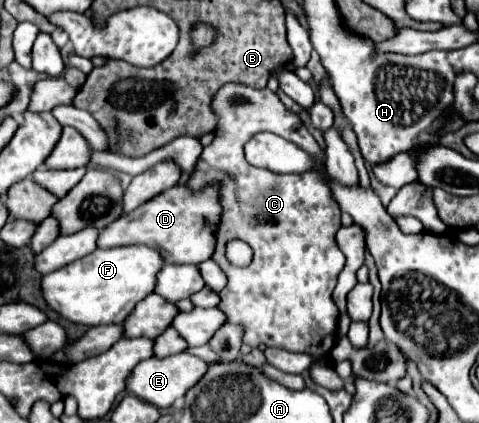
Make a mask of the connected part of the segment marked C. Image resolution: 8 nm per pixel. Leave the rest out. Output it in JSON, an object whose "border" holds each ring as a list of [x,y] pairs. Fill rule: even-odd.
{"border":[[[226,84],[220,88],[220,94],[214,96],[212,102],[214,112],[218,114],[218,126],[216,126],[216,138],[210,146],[204,148],[194,176],[188,180],[188,186],[198,190],[206,186],[208,182],[222,182],[222,222],[218,230],[218,244],[214,252],[214,260],[222,266],[222,270],[228,276],[226,288],[220,292],[220,310],[226,312],[228,322],[242,324],[246,328],[244,332],[244,344],[256,348],[260,344],[264,346],[278,346],[292,352],[310,354],[314,358],[314,364],[310,368],[310,378],[328,390],[340,390],[344,386],[342,378],[336,374],[332,364],[332,348],[336,346],[336,334],[338,334],[338,308],[332,300],[332,290],[336,286],[336,276],[340,274],[340,268],[344,268],[344,254],[336,244],[336,232],[340,228],[340,208],[336,200],[332,200],[332,194],[328,192],[328,186],[322,182],[322,178],[316,172],[306,174],[276,174],[264,168],[256,168],[246,162],[244,158],[244,144],[252,138],[256,132],[274,132],[288,140],[294,140],[296,144],[316,144],[312,134],[304,128],[302,120],[290,112],[280,98],[264,90],[254,90],[244,84]],[[230,240],[242,240],[250,244],[254,258],[248,266],[240,268],[228,262],[226,258],[226,244]]]}

